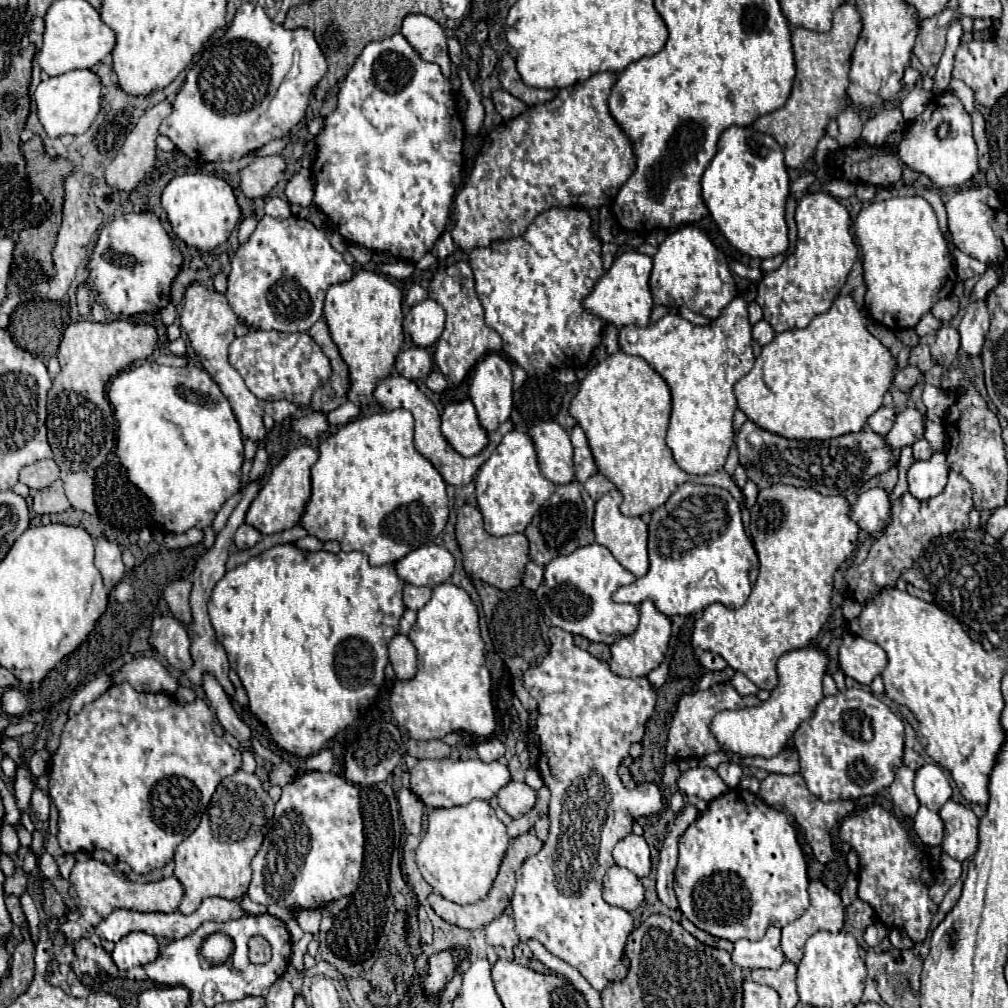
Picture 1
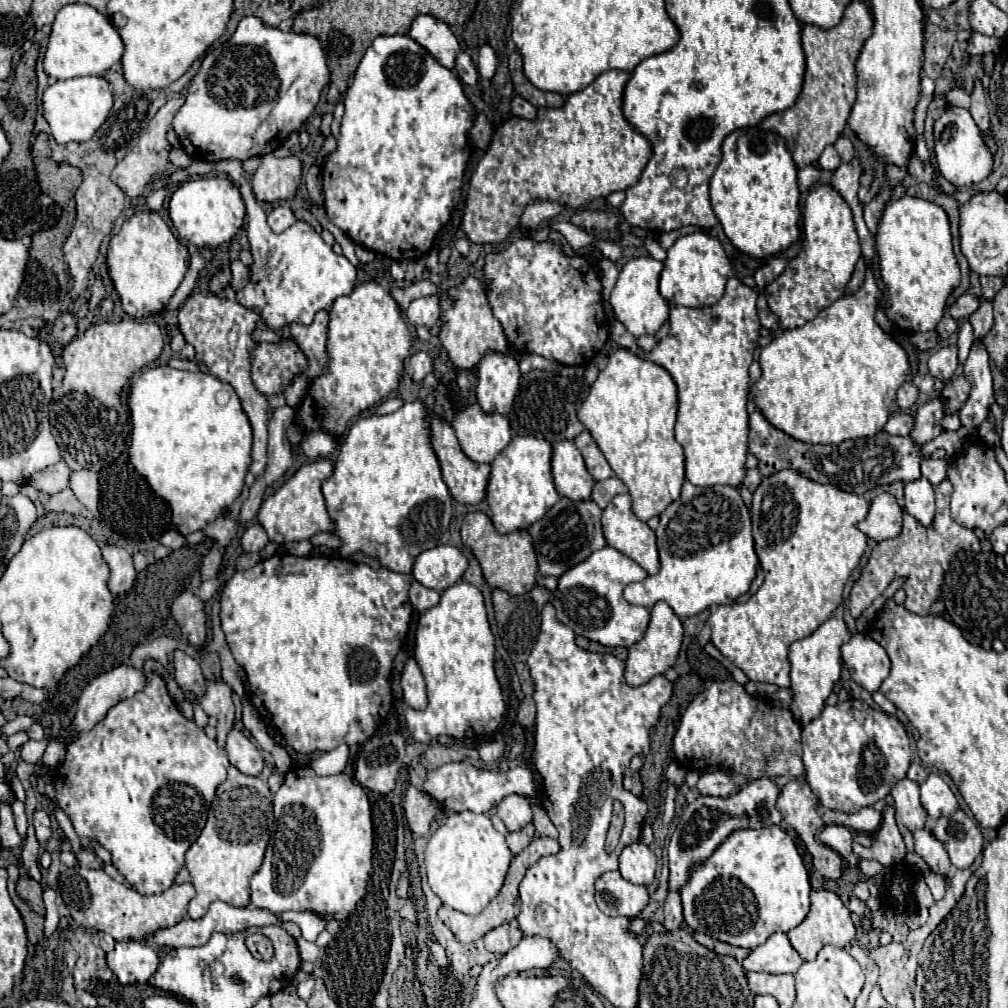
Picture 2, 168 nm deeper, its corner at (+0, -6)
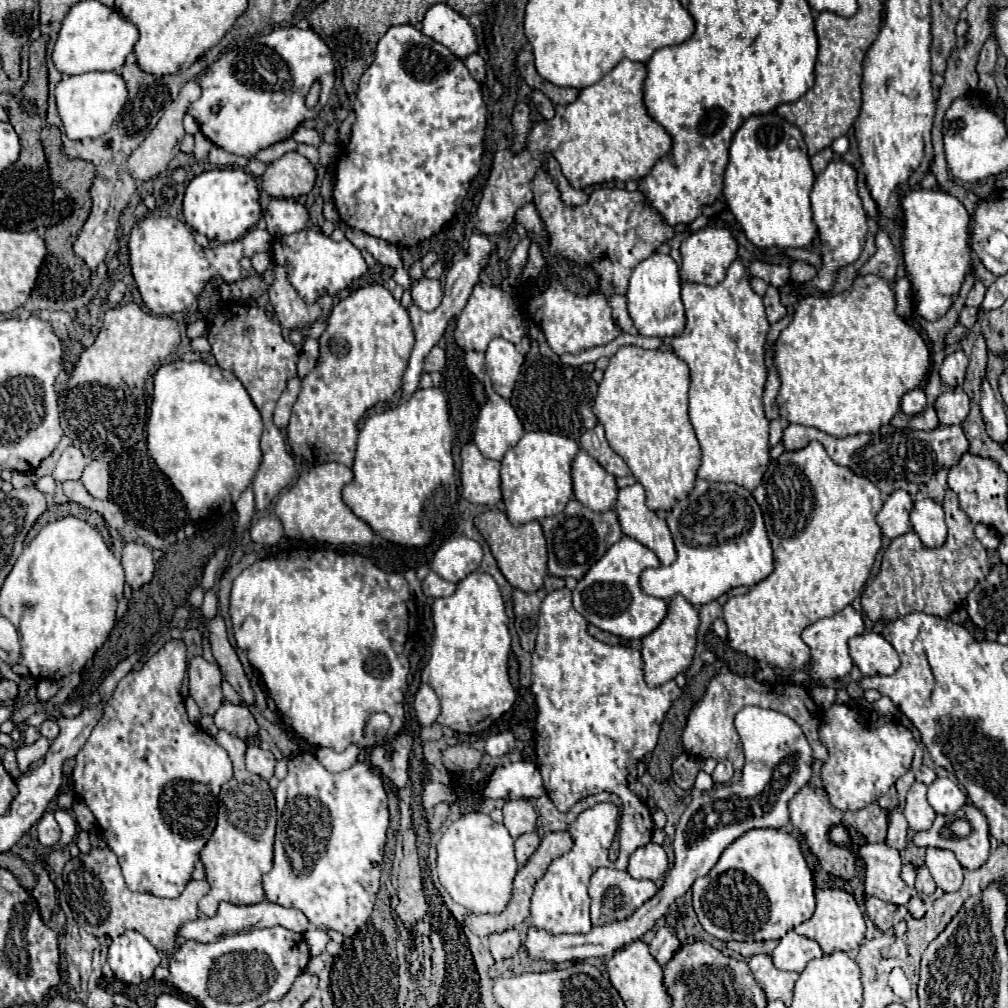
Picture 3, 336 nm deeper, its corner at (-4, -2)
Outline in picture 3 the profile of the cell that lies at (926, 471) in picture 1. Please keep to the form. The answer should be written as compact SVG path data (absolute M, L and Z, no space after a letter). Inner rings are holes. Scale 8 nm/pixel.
M930 498L918 500L910 512L910 524L926 548L938 548L944 544L946 524L944 510L938 502Z

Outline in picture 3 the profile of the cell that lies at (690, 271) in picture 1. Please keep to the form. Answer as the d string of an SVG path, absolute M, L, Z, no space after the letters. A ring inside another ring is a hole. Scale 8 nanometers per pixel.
M702 228L694 234L690 234L682 246L682 266L680 266L680 276L684 282L702 282L708 286L714 286L724 280L728 266L736 260L738 256L738 244L736 238L730 234L728 228Z

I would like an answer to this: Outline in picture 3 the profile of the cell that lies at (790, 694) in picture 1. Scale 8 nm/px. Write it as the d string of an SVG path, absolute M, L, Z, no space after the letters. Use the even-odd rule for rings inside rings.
M846 606L840 612L836 612L834 616L828 616L828 618L822 618L822 620L810 624L802 632L802 640L812 650L812 670L810 670L810 676L820 680L820 682L826 682L826 680L836 680L836 678L842 678L842 676L850 674L854 664L852 664L852 658L848 654L848 640L852 636L862 634L862 632L864 632L864 618L852 606Z

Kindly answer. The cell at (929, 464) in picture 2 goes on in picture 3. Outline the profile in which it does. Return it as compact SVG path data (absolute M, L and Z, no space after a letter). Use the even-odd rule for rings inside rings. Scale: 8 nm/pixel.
M938 470L938 472L934 474L934 478L926 484L928 498L932 498L932 500L936 500L936 502L942 502L942 500L944 500L944 492L946 492L946 488L948 488L946 476L948 476L946 470Z

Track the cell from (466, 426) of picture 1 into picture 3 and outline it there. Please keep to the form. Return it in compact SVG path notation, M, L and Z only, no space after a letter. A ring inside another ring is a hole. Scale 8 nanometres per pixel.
M490 394L488 402L478 414L474 444L484 458L502 460L504 454L518 444L524 426L512 404L498 394Z

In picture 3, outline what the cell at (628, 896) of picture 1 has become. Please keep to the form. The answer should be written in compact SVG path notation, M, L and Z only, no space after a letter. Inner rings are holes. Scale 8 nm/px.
M598 868L588 884L588 894L590 894L590 916L592 916L592 926L600 924L610 924L616 920L626 920L632 916L636 908L640 908L646 900L650 900L658 892L658 886L652 880L636 880L628 872L620 872L614 868Z

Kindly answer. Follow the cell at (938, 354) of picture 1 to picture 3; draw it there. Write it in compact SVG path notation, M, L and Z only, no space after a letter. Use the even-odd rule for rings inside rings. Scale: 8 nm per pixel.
M956 350L954 354L946 356L940 366L942 382L946 382L952 388L962 386L964 376L966 376L966 368L968 368L968 356L962 350Z

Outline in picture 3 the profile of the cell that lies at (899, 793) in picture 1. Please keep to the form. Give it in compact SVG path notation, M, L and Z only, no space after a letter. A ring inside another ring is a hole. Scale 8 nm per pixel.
M914 782L912 788L906 794L906 822L914 832L920 830L928 830L932 826L932 820L936 818L936 812L932 810L932 806L926 800L926 784L922 782Z

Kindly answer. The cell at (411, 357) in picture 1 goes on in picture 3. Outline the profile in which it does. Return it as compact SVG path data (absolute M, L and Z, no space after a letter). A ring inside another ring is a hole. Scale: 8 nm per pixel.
M434 346L424 360L424 370L426 372L442 372L444 366L446 366L446 352L440 346Z

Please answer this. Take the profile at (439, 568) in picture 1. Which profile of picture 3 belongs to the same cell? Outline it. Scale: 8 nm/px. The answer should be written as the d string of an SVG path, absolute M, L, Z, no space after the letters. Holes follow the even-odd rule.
M454 536L446 540L434 554L430 568L448 582L460 582L482 562L482 546L468 536Z

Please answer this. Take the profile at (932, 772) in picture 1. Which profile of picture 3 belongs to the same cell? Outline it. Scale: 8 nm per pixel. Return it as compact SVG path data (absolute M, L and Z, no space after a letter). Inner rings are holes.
M936 778L928 786L928 802L936 814L956 814L966 804L966 794L950 778Z

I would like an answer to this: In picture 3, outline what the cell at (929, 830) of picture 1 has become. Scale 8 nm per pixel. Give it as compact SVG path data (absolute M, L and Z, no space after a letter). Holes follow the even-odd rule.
M928 848L924 862L940 890L944 890L944 892L960 890L962 866L952 852L940 850L940 848Z

